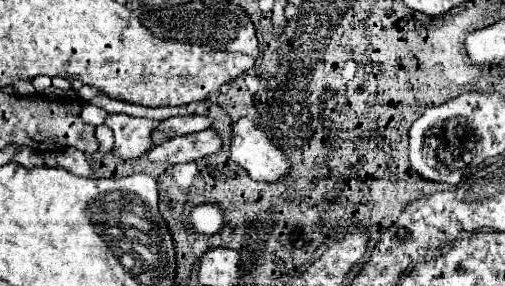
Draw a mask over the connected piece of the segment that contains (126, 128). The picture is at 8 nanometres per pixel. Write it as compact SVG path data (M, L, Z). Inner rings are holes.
M110 113L106 117L106 125L112 127L116 137L114 155L120 159L138 159L152 147L152 133L158 127L158 121Z

